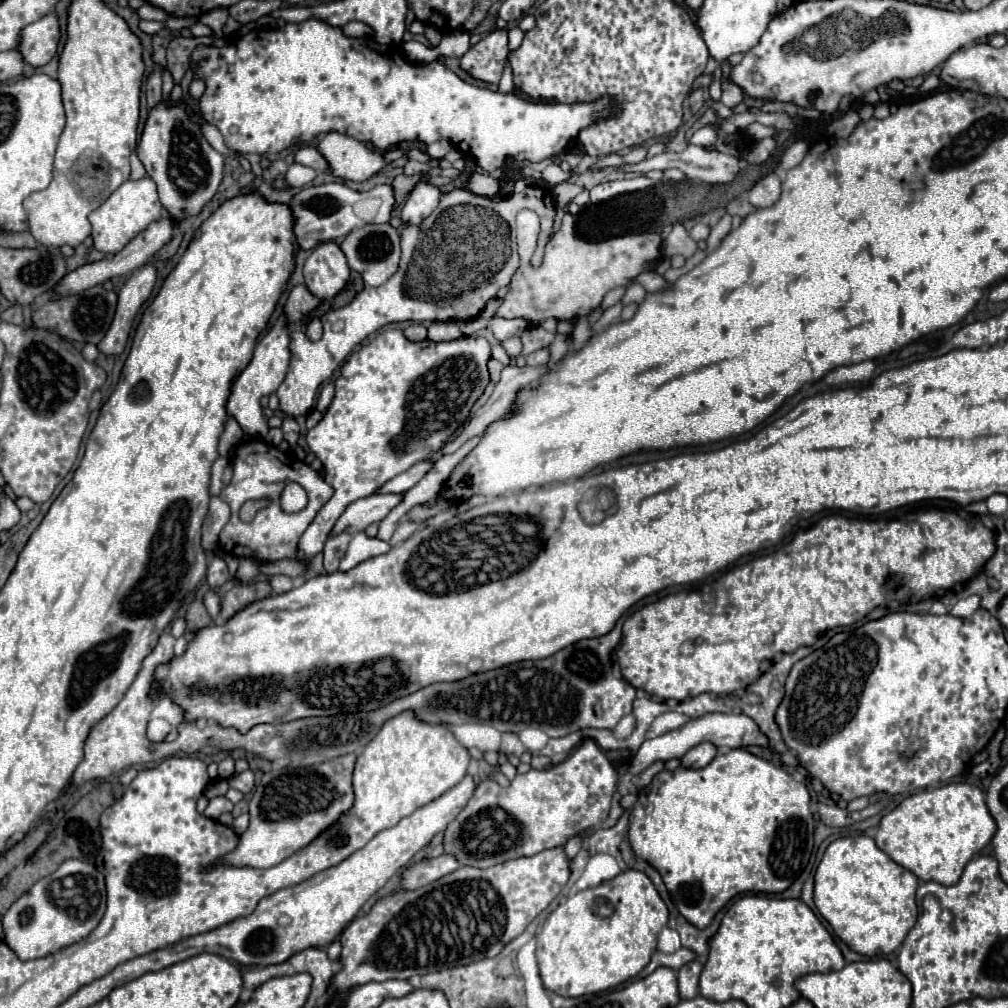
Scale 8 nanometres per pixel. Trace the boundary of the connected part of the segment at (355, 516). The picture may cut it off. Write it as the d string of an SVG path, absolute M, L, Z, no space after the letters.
M376 493L368 499L358 499L356 503L350 503L346 507L344 515L340 515L330 535L338 535L344 531L354 535L356 531L364 531L368 525L382 521L402 499L404 493Z

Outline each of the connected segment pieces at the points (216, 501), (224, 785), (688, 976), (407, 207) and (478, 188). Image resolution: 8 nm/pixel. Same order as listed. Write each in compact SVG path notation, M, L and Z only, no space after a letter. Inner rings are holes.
M212 497L210 499L210 511L208 511L204 525L202 525L202 547L206 551L216 549L218 535L224 529L224 525L228 523L228 519L230 519L228 503L224 503L220 497Z
M216 779L216 781L208 783L204 795L206 795L208 799L214 799L214 797L218 797L218 795L224 795L226 791L228 791L228 781L226 781L226 779Z
M690 961L686 965L682 965L682 969L678 971L678 991L680 991L680 999L692 999L698 995L698 975L702 971L702 963L700 961Z
M420 181L414 191L408 195L406 203L404 203L404 209L402 209L402 221L406 225L420 225L438 205L440 201L440 189L430 185L430 183L424 183Z
M470 173L468 175L468 189L472 189L474 193L478 195L498 195L500 189L502 189L502 179L498 177L492 177L492 175L484 175L484 173Z

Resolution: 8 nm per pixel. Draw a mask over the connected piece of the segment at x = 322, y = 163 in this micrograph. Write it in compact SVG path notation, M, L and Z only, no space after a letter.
M308 145L308 147L302 147L298 153L296 153L296 163L300 163L300 165L306 165L306 167L312 167L312 169L316 169L316 171L328 171L330 169L330 165L328 165L328 161L320 155L320 151L316 149L316 147L312 147L312 145Z

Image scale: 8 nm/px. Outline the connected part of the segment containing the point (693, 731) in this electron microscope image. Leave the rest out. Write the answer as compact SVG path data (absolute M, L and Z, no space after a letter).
M708 713L708 715L702 715L698 719L692 719L690 723L682 725L680 729L674 729L674 731L668 731L656 739L648 739L642 743L642 747L638 749L634 761L632 761L632 767L630 771L632 773L640 773L644 771L648 765L652 765L654 761L668 761L672 757L682 757L688 749L692 749L694 745L702 743L702 741L710 741L714 743L716 747L728 747L728 749L738 749L738 747L750 747L750 745L756 745L756 747L770 747L768 745L768 737L756 727L756 723L748 717L748 715L742 715L742 713Z

